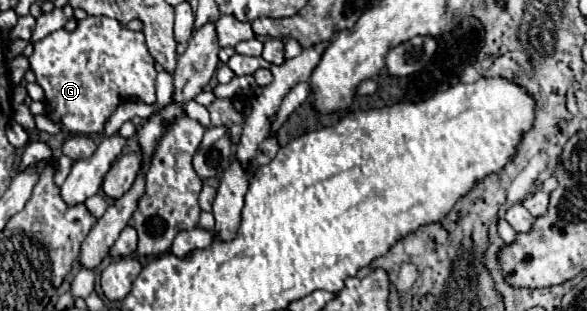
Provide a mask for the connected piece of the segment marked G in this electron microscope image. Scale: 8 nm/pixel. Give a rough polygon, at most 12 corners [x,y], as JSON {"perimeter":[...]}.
{"perimeter":[[87,17],[33,45],[63,133],[95,135],[123,99],[155,105],[141,31]]}

